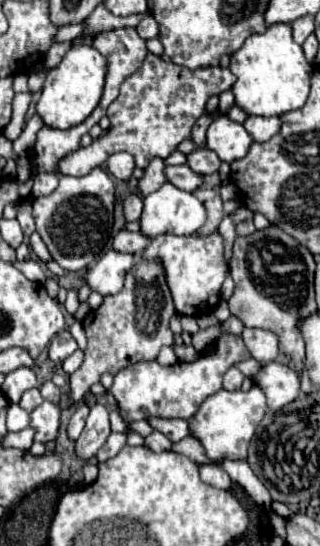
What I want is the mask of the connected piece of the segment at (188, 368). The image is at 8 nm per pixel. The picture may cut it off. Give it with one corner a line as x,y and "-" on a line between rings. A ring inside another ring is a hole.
224,332
212,346
212,352
202,352
194,362
176,362
172,366
162,366
158,362
136,362
122,368
114,376
112,396
118,404
120,416
126,424
146,418
184,418
190,420
200,404
222,388
222,376
226,370
242,360
248,360
250,352
242,336

